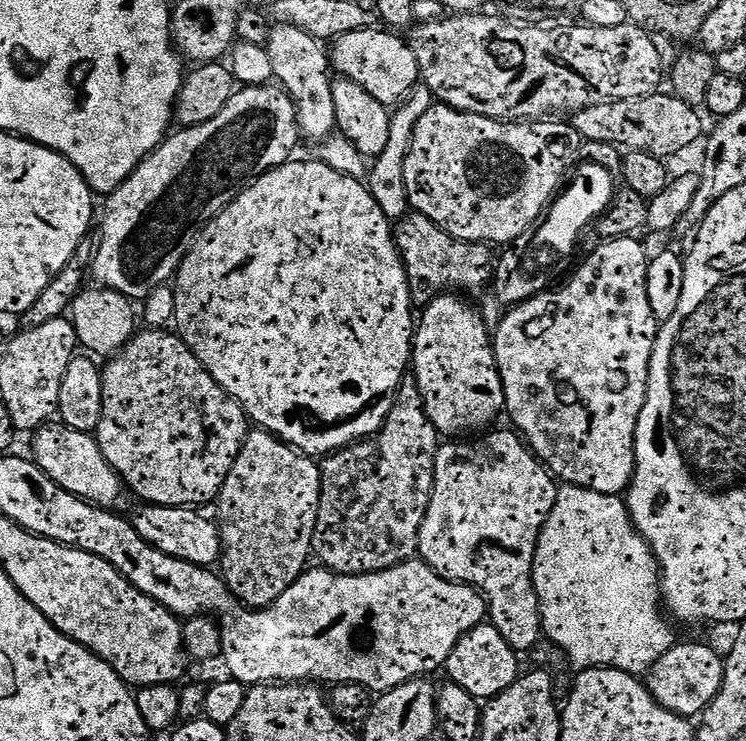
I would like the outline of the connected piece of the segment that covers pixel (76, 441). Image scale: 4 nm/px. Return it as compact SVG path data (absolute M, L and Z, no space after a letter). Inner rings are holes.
M61 422L45 423L35 431L33 459L50 479L79 498L96 506L112 508L122 490L123 481L106 462L100 444L91 433L70 429Z

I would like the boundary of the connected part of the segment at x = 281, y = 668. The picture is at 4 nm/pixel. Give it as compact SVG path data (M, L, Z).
M413 558L405 560L403 563L396 564L392 568L378 572L364 572L360 575L339 575L323 566L316 566L312 572L312 577L308 574L301 574L293 580L287 588L283 589L265 608L250 606L247 612L240 612L238 608L232 608L232 604L220 604L220 608L228 608L228 636L222 633L222 655L225 660L226 672L229 677L240 680L245 686L255 686L267 684L269 682L320 682L316 680L329 680L329 685L339 684L357 685L369 693L381 694L388 692L391 688L402 686L403 683L410 682L416 677L427 677L430 672L436 672L445 667L451 652L454 650L459 640L468 631L485 623L489 615L488 601L481 595L476 588L469 584L456 583L447 580L444 576L439 576L434 569L423 560Z

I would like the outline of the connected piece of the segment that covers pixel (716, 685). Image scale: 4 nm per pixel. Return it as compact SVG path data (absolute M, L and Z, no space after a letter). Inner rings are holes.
M677 642L646 674L646 685L657 703L668 711L687 718L696 718L706 711L724 681L724 660L704 644Z

